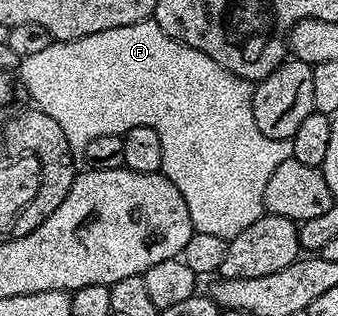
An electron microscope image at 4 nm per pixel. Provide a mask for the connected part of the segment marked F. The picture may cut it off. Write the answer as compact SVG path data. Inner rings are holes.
M148 18L129 26L117 26L113 30L101 30L97 34L89 34L85 38L52 42L49 46L45 46L45 50L41 50L41 54L22 57L17 69L17 76L23 79L28 94L35 99L34 107L38 111L49 114L49 118L54 118L56 122L61 122L61 130L65 130L65 138L69 138L71 148L77 154L81 154L85 150L85 146L89 146L89 142L93 142L93 138L101 138L101 134L109 134L110 132L122 134L133 130L133 126L149 126L153 130L157 130L157 135L161 137L161 150L163 151L161 171L164 176L169 178L169 182L173 182L173 186L177 186L177 190L181 190L181 198L185 198L185 206L189 206L192 229L201 234L217 234L217 238L225 238L228 242L237 234L241 234L241 230L245 230L264 215L263 199L265 198L265 186L269 182L269 174L273 174L273 170L277 170L277 166L281 166L281 162L290 160L293 154L291 139L265 138L265 134L261 134L261 130L257 130L257 121L253 118L252 81L225 70L225 66L213 62L213 58L209 58L209 54L201 54L201 50L188 44L182 44L180 40L169 38L169 34L165 34L165 30L161 30L161 26L154 18Z

